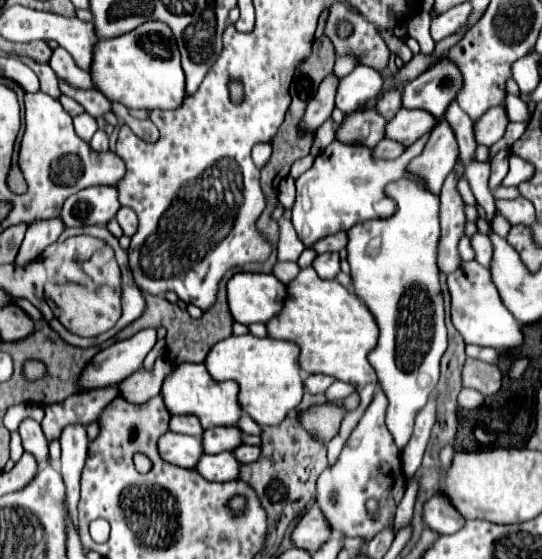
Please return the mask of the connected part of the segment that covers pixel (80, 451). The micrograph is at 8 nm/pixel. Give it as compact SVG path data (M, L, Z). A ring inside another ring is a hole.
M69 425L61 437L61 475L67 485L67 507L77 523L77 501L79 501L79 477L87 459L87 431L83 425Z

